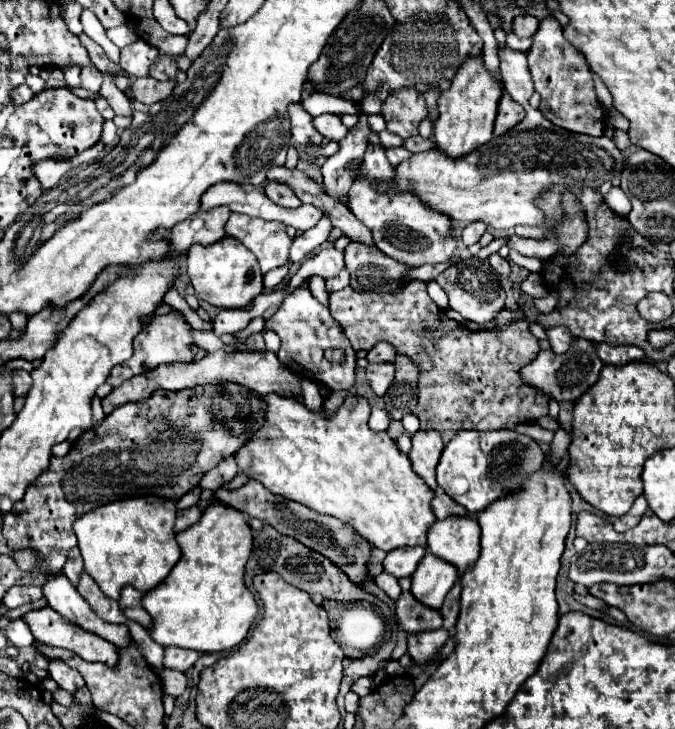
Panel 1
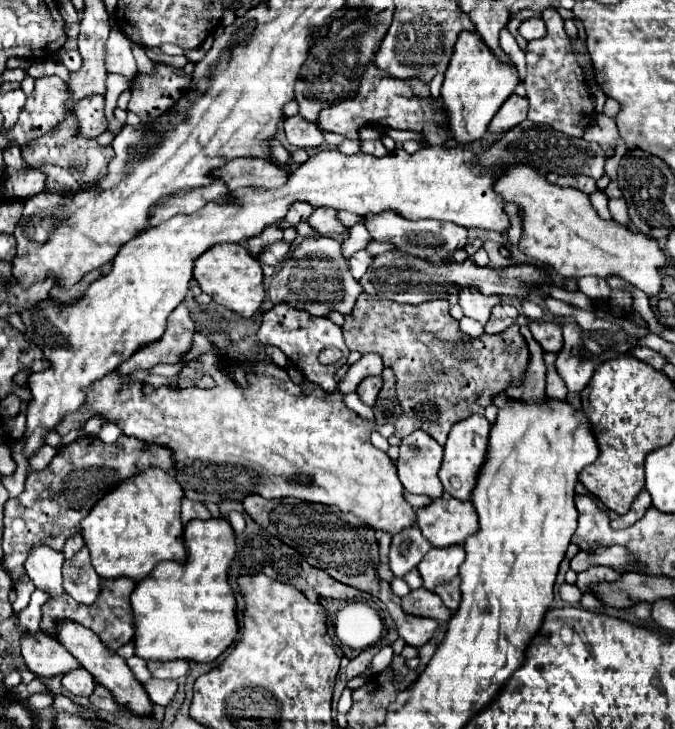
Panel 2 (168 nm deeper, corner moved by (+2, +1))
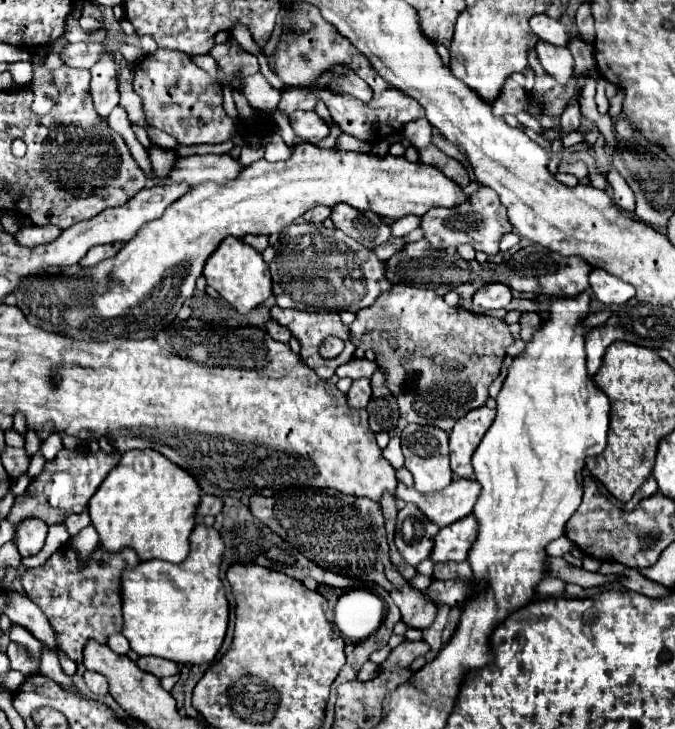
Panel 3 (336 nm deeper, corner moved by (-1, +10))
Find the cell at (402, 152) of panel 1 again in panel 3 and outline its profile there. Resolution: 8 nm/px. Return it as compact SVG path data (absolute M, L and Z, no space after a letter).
M342 134L340 140L338 140L338 144L336 144L336 148L338 150L360 150L360 152L368 152L368 150L374 148L374 144L372 142L364 142L360 138L352 138L348 134Z

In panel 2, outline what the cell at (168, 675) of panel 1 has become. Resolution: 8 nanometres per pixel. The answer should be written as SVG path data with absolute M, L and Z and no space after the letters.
M149 679L149 681L145 683L145 689L147 689L147 693L149 693L149 697L151 697L153 703L165 707L165 705L173 699L173 695L175 695L175 691L177 691L177 681Z

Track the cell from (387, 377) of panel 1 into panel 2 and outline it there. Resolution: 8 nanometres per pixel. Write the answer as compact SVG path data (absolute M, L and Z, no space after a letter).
M369 377L369 379L363 379L363 381L359 383L359 387L357 387L357 395L361 397L361 401L363 401L365 405L371 407L371 405L375 403L375 399L377 399L377 393L379 393L381 385L383 385L381 377Z

